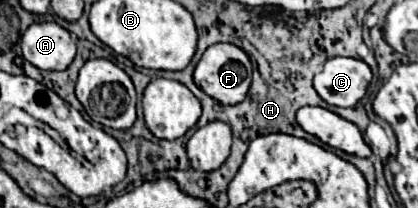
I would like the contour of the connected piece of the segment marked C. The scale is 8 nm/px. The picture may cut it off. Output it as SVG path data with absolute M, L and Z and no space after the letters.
M335 56L325 62L319 74L315 74L313 84L327 104L349 108L365 96L371 78L371 68L363 60Z

